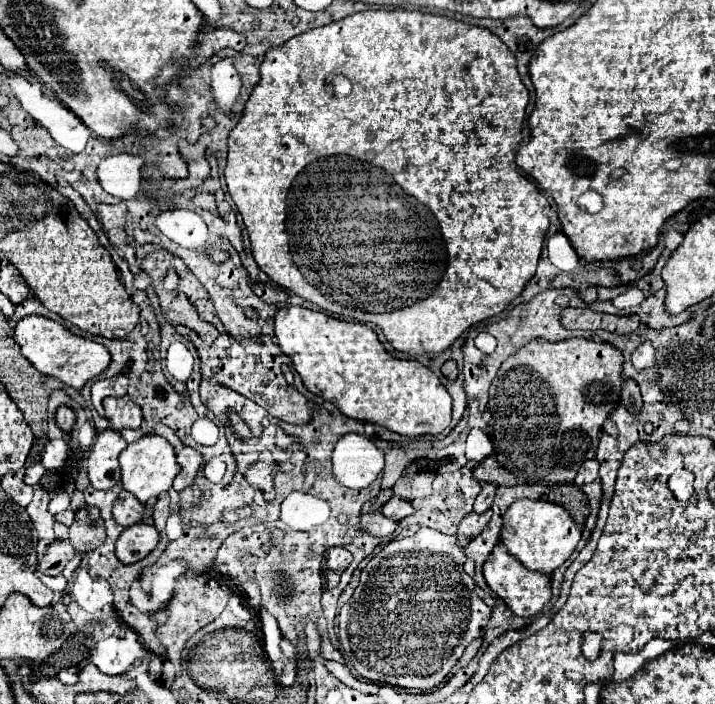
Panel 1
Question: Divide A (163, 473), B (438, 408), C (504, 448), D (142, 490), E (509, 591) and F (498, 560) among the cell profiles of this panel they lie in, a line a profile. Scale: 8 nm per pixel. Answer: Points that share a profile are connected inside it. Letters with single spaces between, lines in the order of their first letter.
A D
B
C
E F

